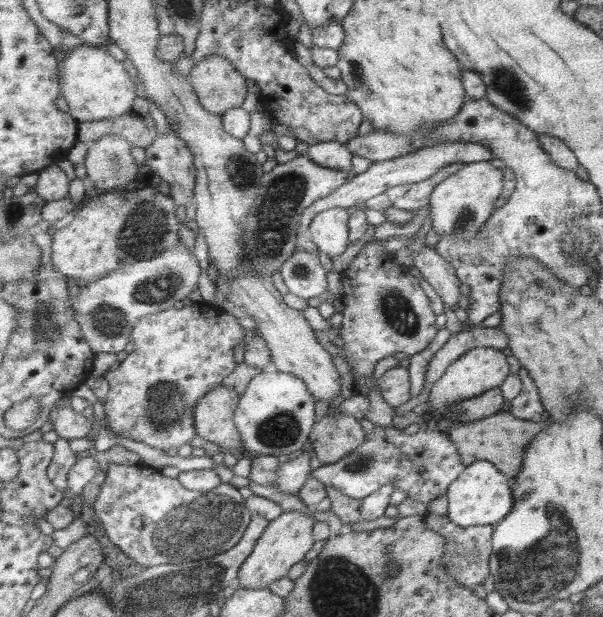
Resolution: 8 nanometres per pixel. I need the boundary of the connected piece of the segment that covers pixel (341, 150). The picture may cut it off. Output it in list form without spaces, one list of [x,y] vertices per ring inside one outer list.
[[[337,140],[312,145],[305,155],[324,167],[345,172],[353,171],[354,154],[346,144],[339,143]]]

